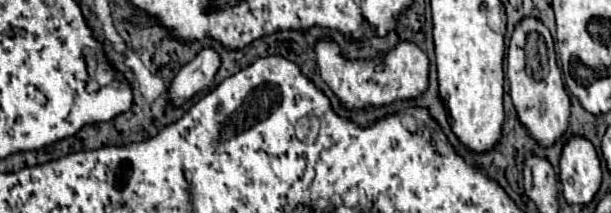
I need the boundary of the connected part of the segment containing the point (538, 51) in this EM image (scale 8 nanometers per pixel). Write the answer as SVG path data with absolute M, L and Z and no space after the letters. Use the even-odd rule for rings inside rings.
M524 18L512 34L506 58L508 58L506 74L508 74L512 104L516 108L520 124L526 128L528 136L534 138L542 148L554 146L568 130L570 98L566 96L562 70L556 64L554 42L548 28L540 20Z

